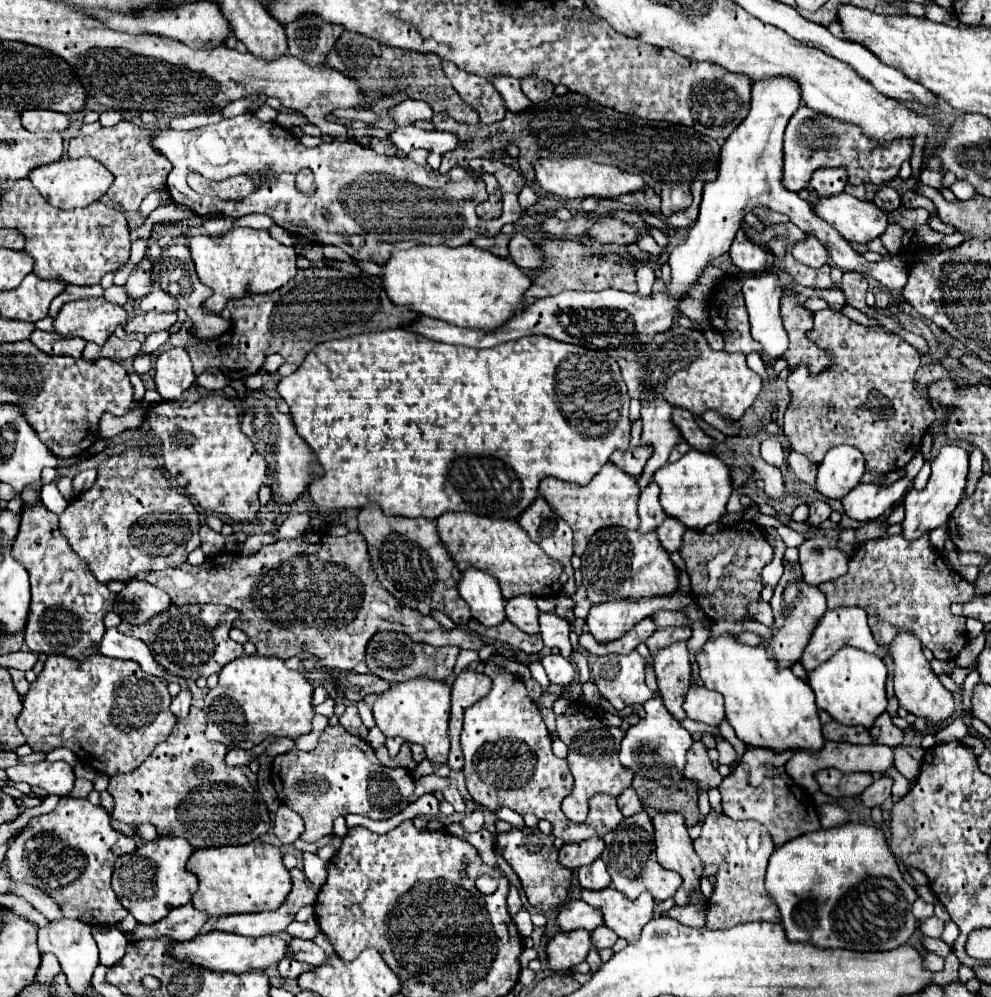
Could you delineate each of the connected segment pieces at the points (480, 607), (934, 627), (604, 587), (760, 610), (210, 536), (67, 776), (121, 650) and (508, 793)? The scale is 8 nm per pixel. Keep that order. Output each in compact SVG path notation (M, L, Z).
M468 565L458 581L458 593L470 605L472 617L482 625L494 627L506 619L504 597L500 593L498 581L488 573L482 573L480 569Z
M902 533L870 539L856 547L850 569L836 581L820 585L828 599L828 607L856 605L868 613L868 625L880 647L888 645L900 627L910 629L936 659L952 661L966 645L964 617L952 615L952 603L966 603L974 595L974 585L950 569L944 557L930 545L930 533L908 541Z
M610 527L596 531L582 555L582 583L592 603L604 603L612 599L640 599L668 595L676 591L676 567L672 565L668 551L660 545L656 531L640 533L624 527Z
M756 601L756 603L752 603L750 605L750 615L756 619L756 621L760 621L760 623L764 623L764 625L774 625L774 617L772 617L772 609L770 609L770 605L768 603L764 603L764 601Z
M202 525L198 533L200 533L200 541L202 541L200 547L202 547L202 551L206 555L216 555L216 553L224 551L224 537L222 537L222 533L210 529L208 525Z
M66 761L16 763L6 769L6 775L10 781L22 781L54 795L68 795L74 785L74 771Z
M116 627L106 629L104 639L100 643L100 653L106 657L116 657L116 659L130 659L140 663L140 667L150 673L160 677L162 675L162 667L154 661L150 649L146 647L144 641L136 639L136 637L128 637L124 633L120 633Z
M486 661L484 673L492 679L492 691L474 703L464 713L462 751L464 751L464 777L472 799L478 805L494 811L500 805L516 813L534 813L538 819L552 823L554 835L566 843L578 843L594 835L604 837L620 821L622 813L616 797L596 794L589 800L589 813L584 823L572 823L560 811L562 799L572 791L572 775L566 761L556 759L552 753L552 737L530 701L526 687L514 675L498 673L496 661Z

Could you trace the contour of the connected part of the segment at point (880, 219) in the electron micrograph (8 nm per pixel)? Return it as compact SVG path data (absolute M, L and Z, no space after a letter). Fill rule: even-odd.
M804 187L798 193L800 197L804 197L810 205L812 211L822 217L824 221L828 221L828 225L832 225L848 243L868 243L874 237L880 237L888 225L888 213L878 209L874 203L870 201L860 201L848 193L840 193L840 195L832 195L832 197L818 197L814 199L812 193Z

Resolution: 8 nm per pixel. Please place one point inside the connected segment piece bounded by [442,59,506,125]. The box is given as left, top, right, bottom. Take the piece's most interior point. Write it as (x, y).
(478, 92)

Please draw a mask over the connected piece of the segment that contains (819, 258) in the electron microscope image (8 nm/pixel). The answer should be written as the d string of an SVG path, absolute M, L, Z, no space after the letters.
M806 237L804 243L798 243L794 249L792 249L792 255L808 265L808 267L820 267L826 263L828 259L828 251L814 239L814 237Z

